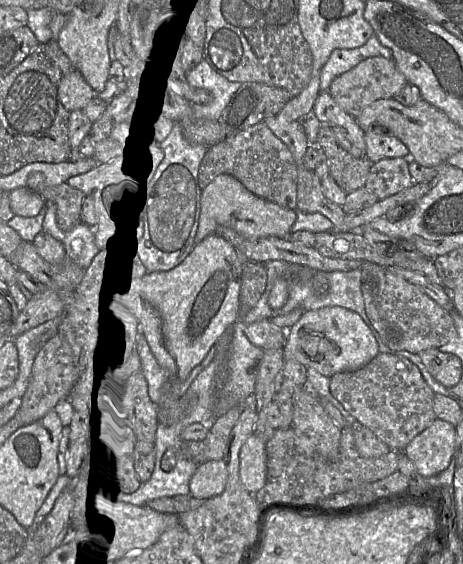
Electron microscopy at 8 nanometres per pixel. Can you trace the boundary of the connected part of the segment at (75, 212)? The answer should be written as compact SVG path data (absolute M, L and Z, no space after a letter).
M35 171L29 174L26 187L39 194L45 201L56 205L56 221L63 230L71 230L83 223L81 217L84 194L67 183L49 186L43 173Z

